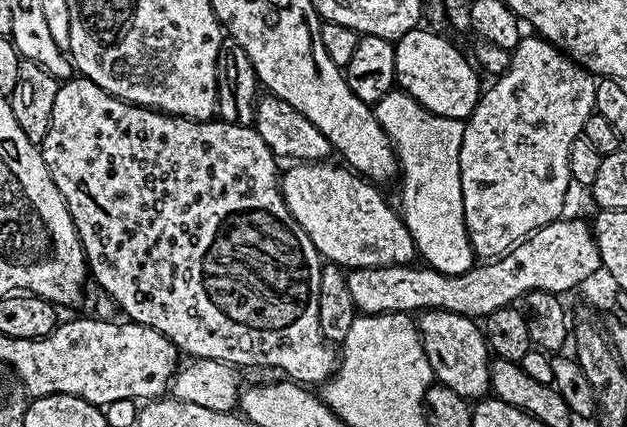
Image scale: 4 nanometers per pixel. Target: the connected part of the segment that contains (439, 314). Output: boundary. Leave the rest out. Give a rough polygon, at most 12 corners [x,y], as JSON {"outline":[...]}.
{"outline":[[470,316],[416,320],[434,380],[459,397],[491,391],[491,352]]}

